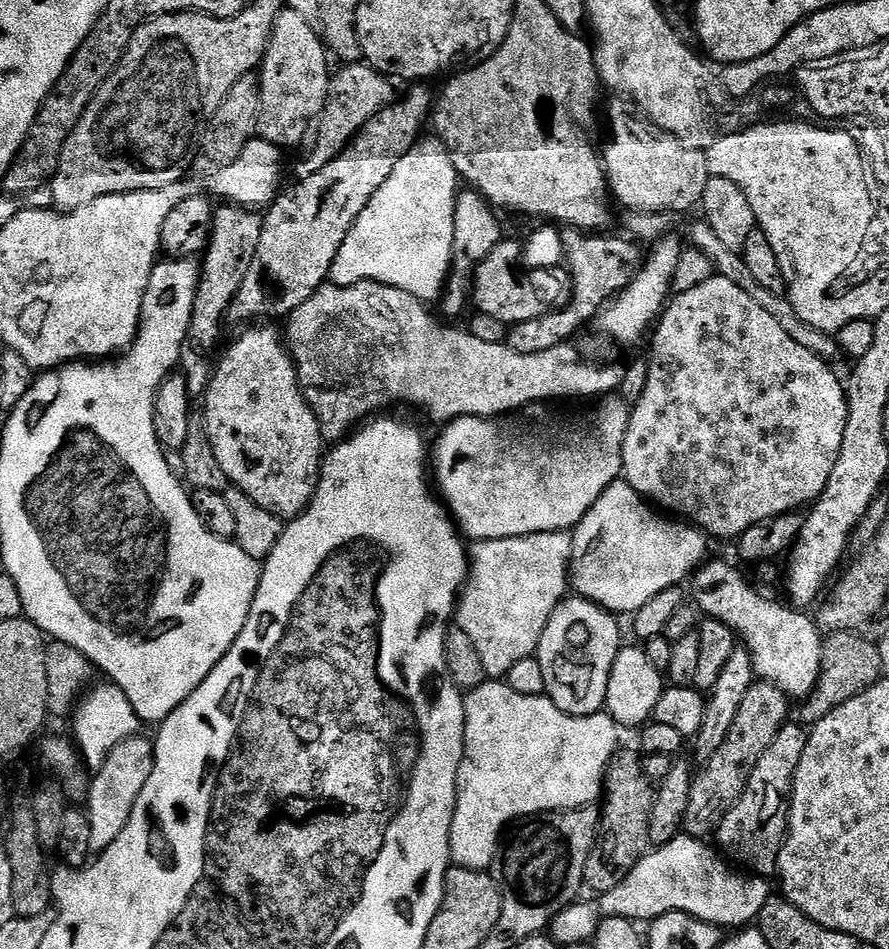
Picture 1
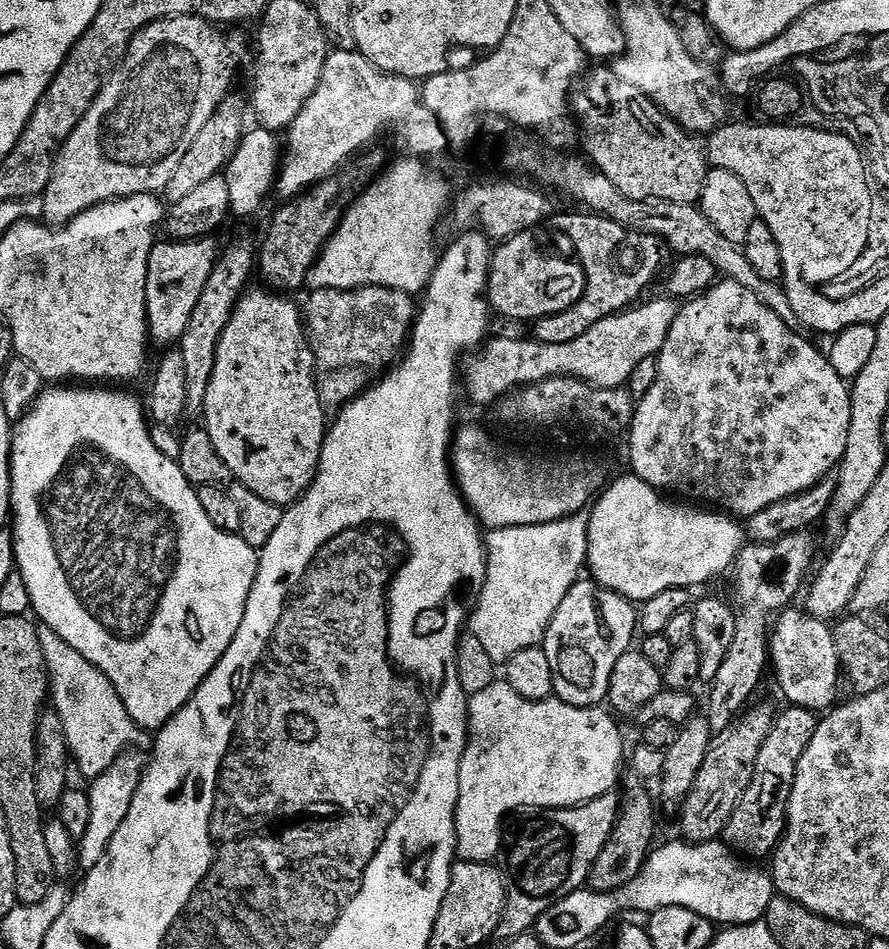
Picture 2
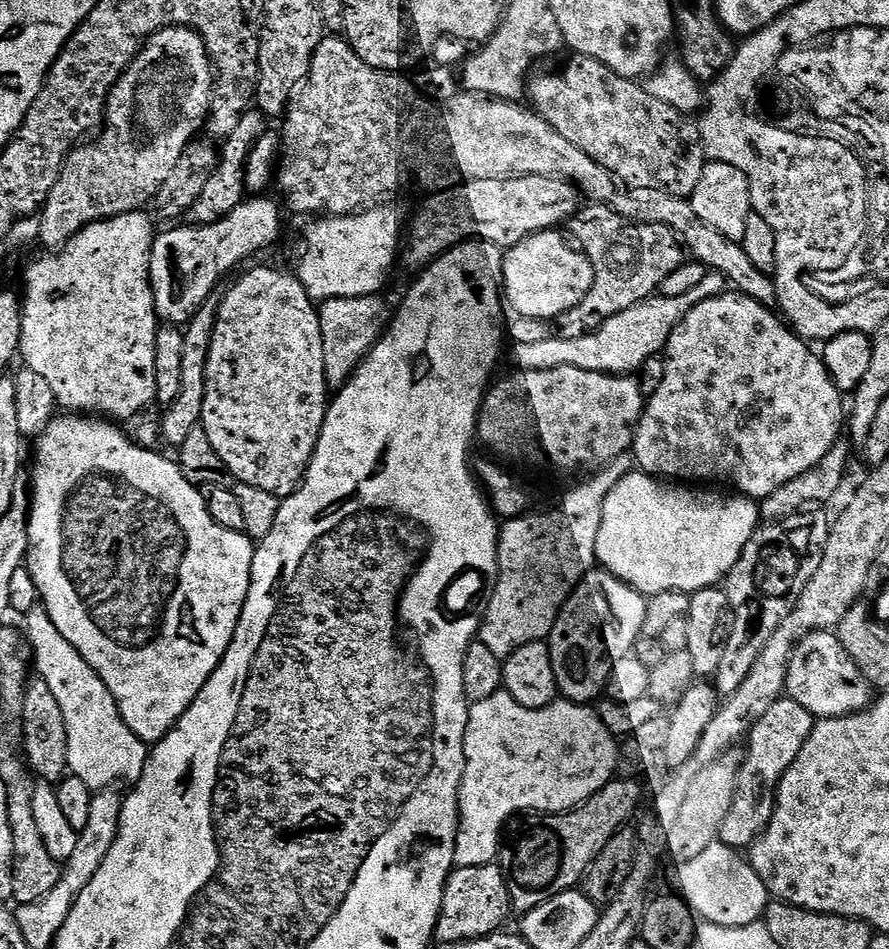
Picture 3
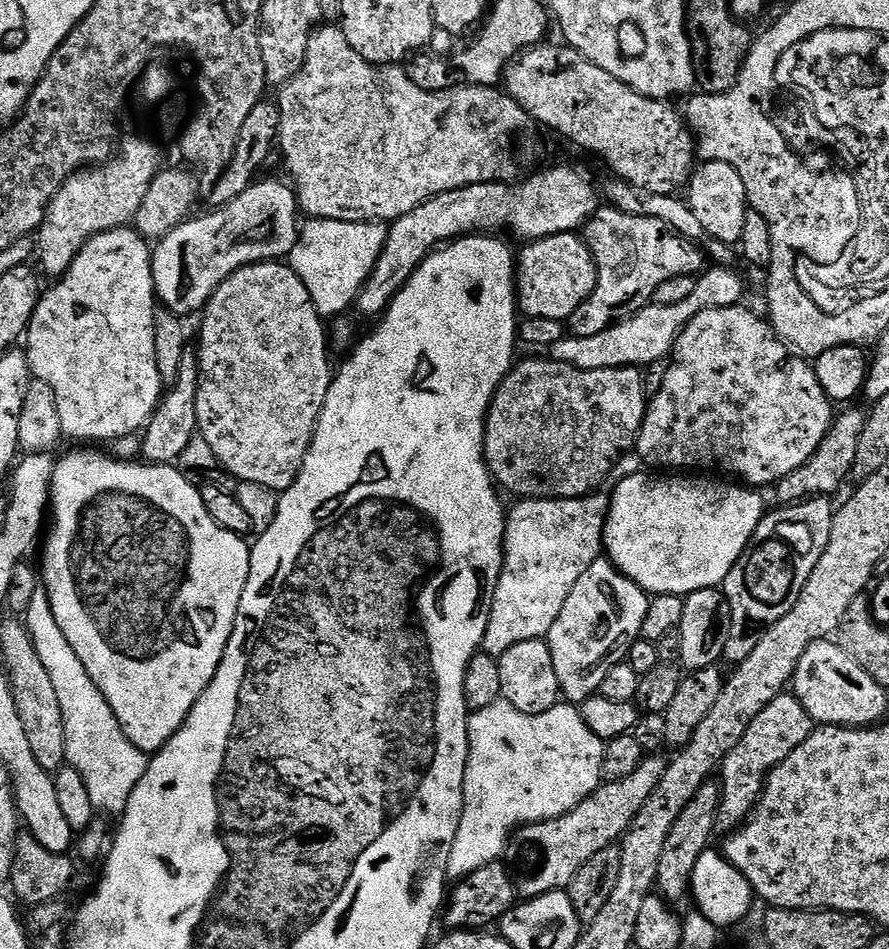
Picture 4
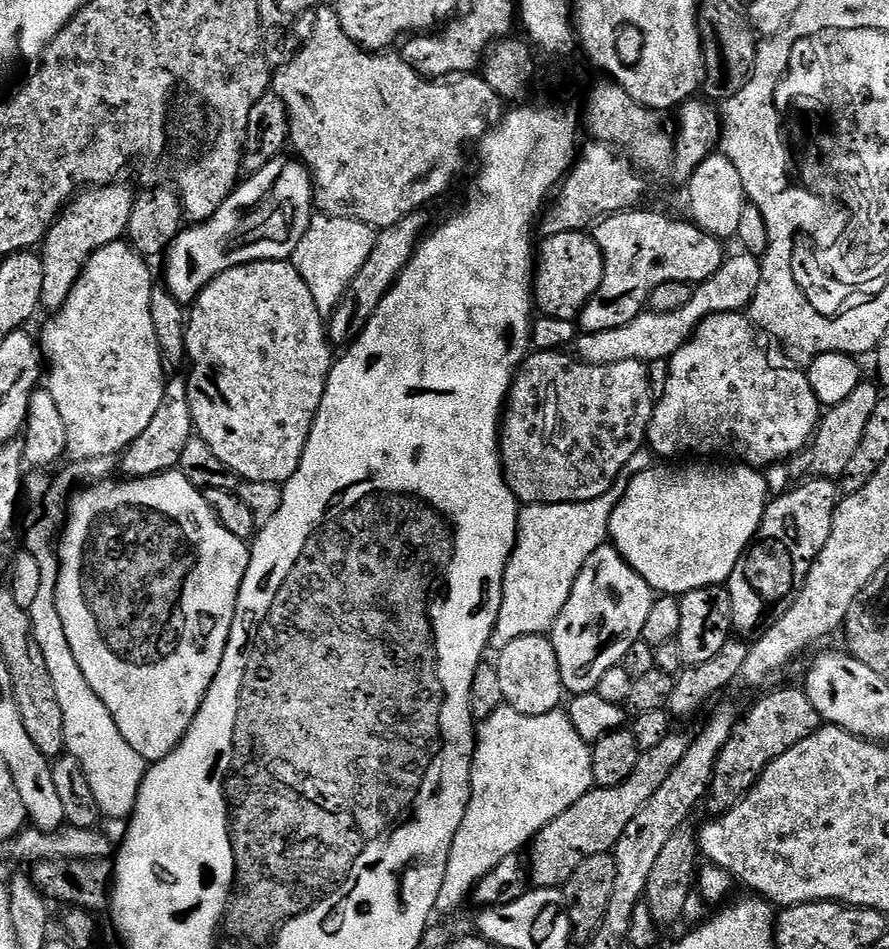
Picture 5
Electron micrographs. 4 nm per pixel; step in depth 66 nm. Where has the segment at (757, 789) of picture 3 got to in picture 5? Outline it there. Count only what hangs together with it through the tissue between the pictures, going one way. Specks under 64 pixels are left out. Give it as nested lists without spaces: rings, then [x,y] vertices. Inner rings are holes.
[[[799,687],[784,688],[781,692],[762,697],[745,716],[743,713],[737,719],[734,734],[730,734],[730,742],[726,742],[726,746],[722,746],[722,754],[718,754],[706,797],[711,815],[722,816],[736,807],[738,801],[758,782],[770,762],[782,758],[786,750],[810,738],[810,734],[814,734],[821,726],[818,710],[810,706],[810,698]]]

